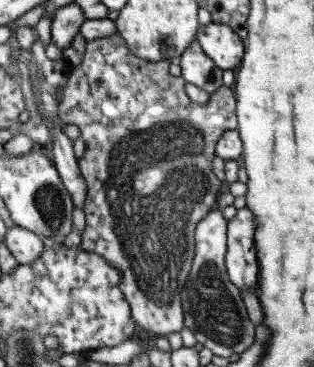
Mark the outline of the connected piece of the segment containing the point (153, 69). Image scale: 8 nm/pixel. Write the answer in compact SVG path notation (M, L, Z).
M119 33L109 37L100 37L88 40L83 60L71 73L69 80L63 87L61 102L59 103L60 120L63 124L75 125L80 130L80 136L85 142L87 151L82 158L78 159L79 167L88 185L88 196L84 208L86 224L82 233L80 246L87 253L98 253L104 257L115 269L120 271L120 288L130 301L132 314L136 323L145 331L153 332L157 336L167 336L170 333L179 333L185 327L184 303L182 292L189 283L190 273L194 257L196 256L196 229L200 221L208 216L208 213L216 208L219 191L223 191L223 180L219 181L213 173L213 159L215 159L215 145L226 132L238 130L237 100L234 86L221 86L215 93L210 94L209 101L205 104L196 103L189 99L185 93L186 79L175 77L170 72L172 61L152 62L139 57L126 44L123 36Z

